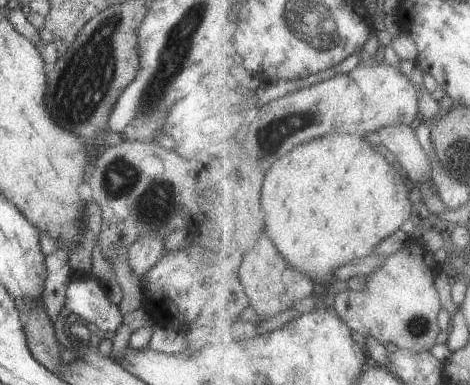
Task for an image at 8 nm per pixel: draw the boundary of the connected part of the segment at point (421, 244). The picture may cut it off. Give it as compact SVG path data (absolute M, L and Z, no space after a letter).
M410 238L402 252L394 254L376 273L368 278L363 291L344 289L336 298L336 313L350 326L364 336L372 335L382 344L394 343L399 349L415 352L430 351L438 344L438 335L442 333L439 317L444 307L440 291L436 287L436 277L440 274L440 263L434 253L426 248L426 242Z

